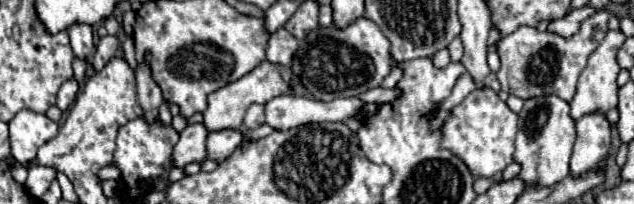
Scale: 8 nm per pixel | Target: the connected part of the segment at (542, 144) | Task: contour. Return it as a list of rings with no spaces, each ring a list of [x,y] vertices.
[[[557,95],[527,99],[519,111],[519,133],[515,141],[515,161],[521,163],[519,177],[527,185],[547,187],[569,175],[569,159],[575,143],[575,121],[569,115],[569,103]]]

